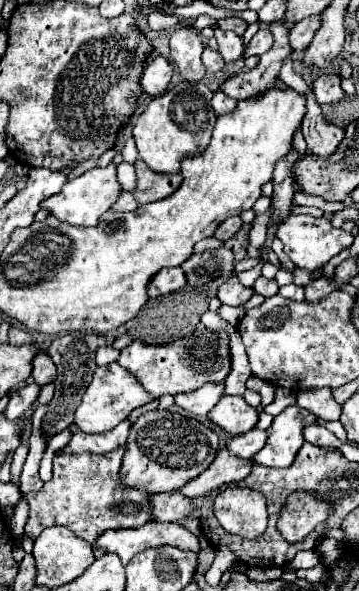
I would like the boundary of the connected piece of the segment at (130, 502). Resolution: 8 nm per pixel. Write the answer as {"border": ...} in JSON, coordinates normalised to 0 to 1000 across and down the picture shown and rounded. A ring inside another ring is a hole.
{"border":[[[348,753],[304,763],[292,770],[164,770],[148,777],[148,807],[109,831],[64,834],[64,844],[81,851],[81,882],[70,902],[92,912],[148,888],[175,888],[198,895],[214,909],[248,922],[298,898],[298,895],[370,895],[415,882],[432,882],[421,871],[421,848],[409,831],[354,824],[331,810],[331,790],[348,766]]]}

